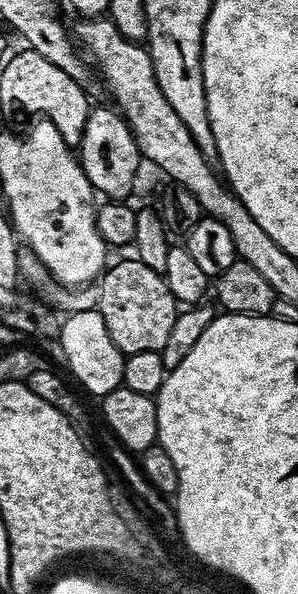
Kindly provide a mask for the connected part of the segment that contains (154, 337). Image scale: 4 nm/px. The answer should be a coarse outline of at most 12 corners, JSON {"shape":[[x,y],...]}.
{"shape":[[137,259],[100,278],[98,314],[122,354],[161,351],[179,302]]}

